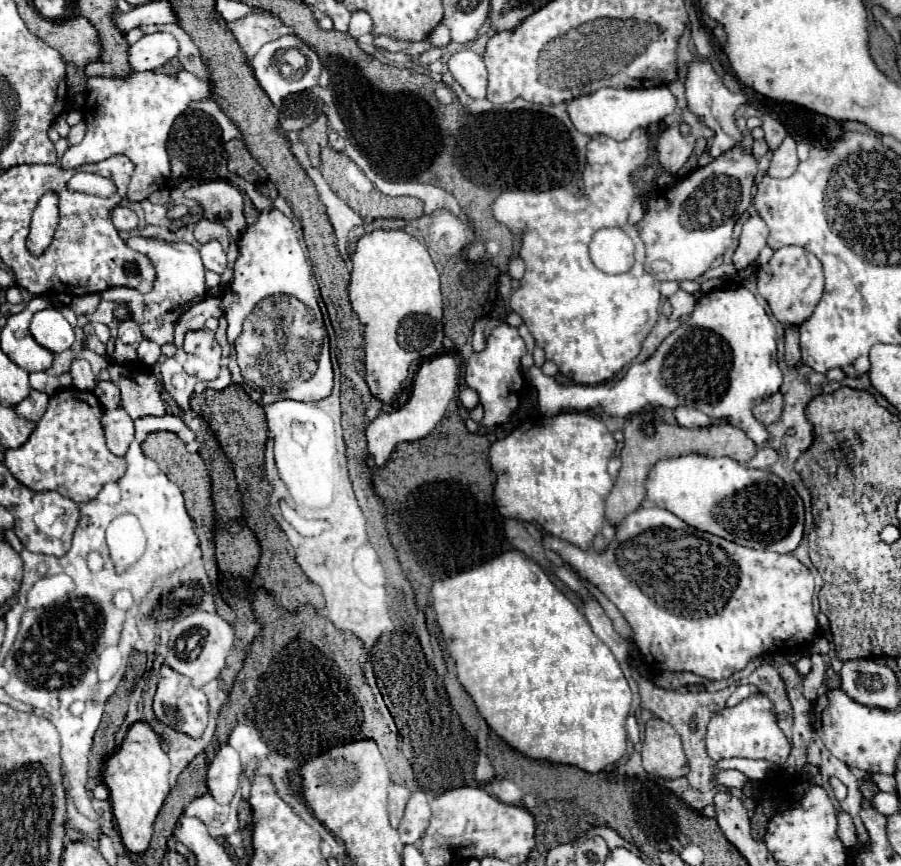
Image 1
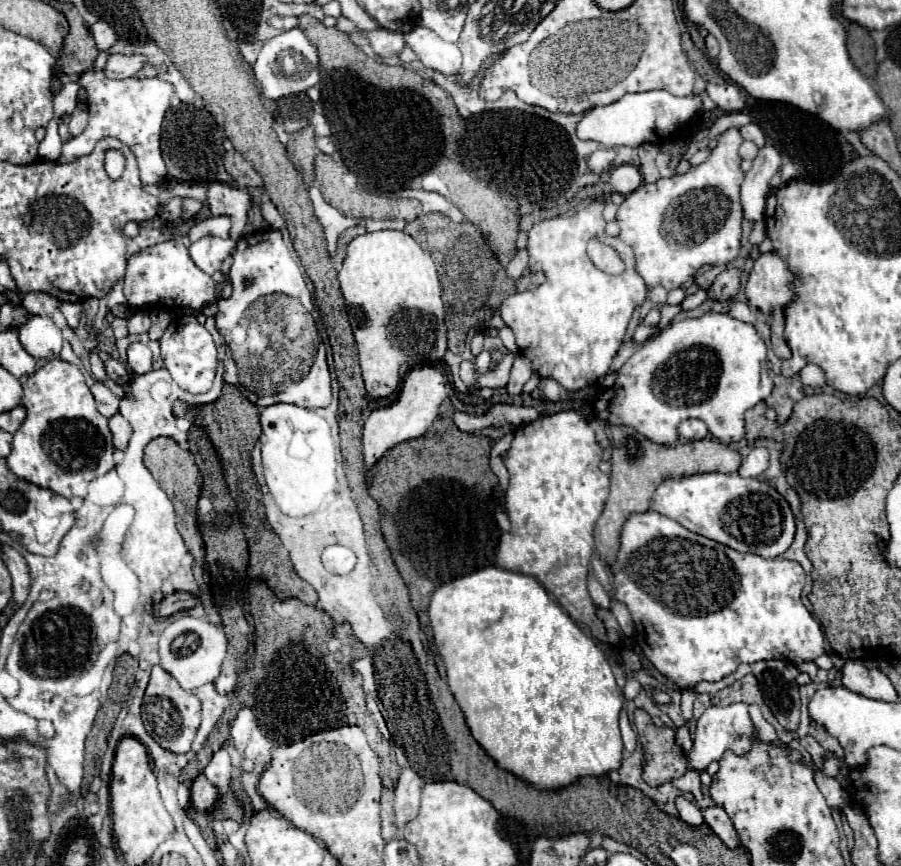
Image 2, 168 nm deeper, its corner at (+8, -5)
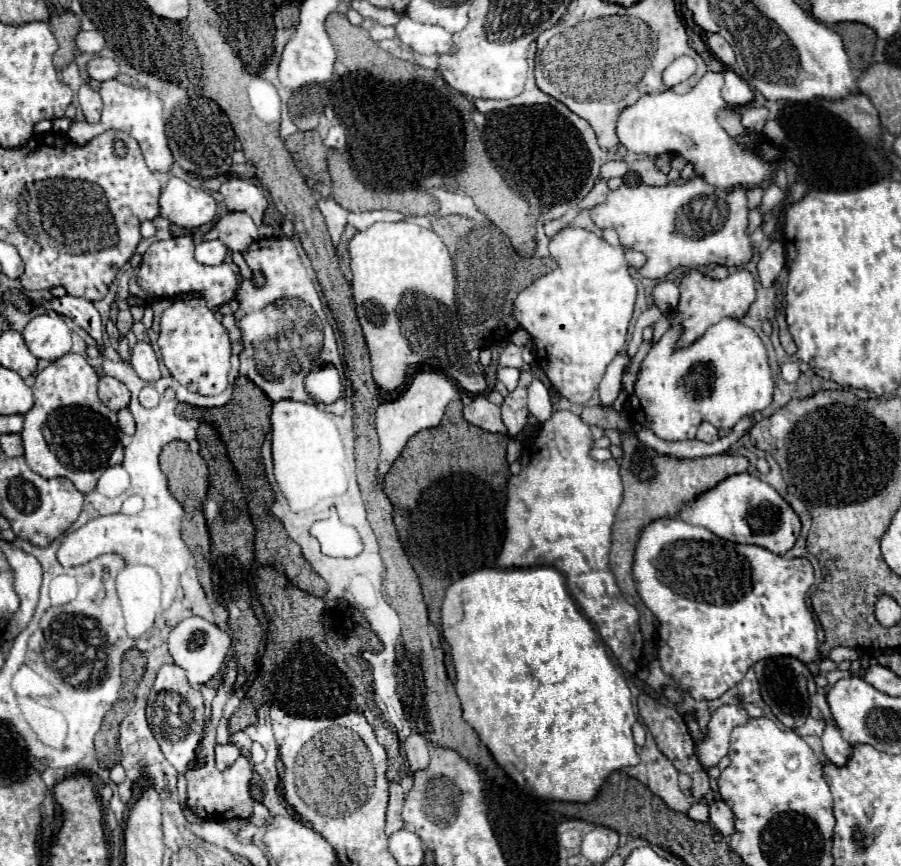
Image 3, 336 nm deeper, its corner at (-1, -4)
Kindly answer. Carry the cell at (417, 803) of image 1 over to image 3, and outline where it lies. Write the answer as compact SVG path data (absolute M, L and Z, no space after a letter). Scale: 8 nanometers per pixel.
M410 733L406 737L406 757L410 763L410 775L414 775L418 769L424 769L430 759L430 745L428 737L424 733Z

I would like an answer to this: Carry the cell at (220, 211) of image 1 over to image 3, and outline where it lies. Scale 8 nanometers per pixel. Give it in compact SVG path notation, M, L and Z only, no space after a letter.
M232 177L220 187L220 193L224 195L228 211L244 211L254 219L256 227L262 225L262 217L268 207L268 199L262 187L248 183L246 179Z

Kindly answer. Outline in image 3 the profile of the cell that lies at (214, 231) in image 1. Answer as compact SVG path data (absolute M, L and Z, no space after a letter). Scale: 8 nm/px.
M226 213L204 239L220 239L230 251L246 251L252 241L258 239L258 229L248 213Z

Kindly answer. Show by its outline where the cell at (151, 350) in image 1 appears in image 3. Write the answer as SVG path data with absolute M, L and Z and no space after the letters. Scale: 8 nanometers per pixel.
M136 343L132 349L132 367L144 381L158 381L160 379L160 365L154 355L154 349L150 343Z

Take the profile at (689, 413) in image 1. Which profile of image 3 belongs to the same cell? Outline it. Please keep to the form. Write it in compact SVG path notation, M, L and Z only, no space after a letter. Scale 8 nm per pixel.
M702 423L702 425L698 427L696 439L704 441L704 443L712 443L712 441L716 441L718 437L720 437L720 435L718 435L718 429L716 429L714 425L710 425L710 423Z

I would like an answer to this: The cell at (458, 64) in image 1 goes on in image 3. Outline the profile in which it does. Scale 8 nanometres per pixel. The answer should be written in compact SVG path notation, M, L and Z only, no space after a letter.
M402 17L402 21L396 25L396 33L400 41L416 53L440 55L440 53L452 53L456 49L452 35L438 25L424 25L408 17Z

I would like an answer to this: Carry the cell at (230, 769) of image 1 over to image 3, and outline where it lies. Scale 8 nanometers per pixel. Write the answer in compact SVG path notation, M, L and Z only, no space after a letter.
M216 743L216 767L222 771L226 767L230 767L236 759L238 759L240 751L234 743Z

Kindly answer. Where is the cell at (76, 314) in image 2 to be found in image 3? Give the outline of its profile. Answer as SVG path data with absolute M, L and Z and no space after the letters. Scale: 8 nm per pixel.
M68 353L62 359L50 363L42 373L36 375L34 391L34 407L24 415L24 457L32 471L50 479L50 477L68 477L74 487L82 493L90 493L96 487L98 477L104 473L108 465L122 463L122 443L120 443L120 427L116 421L116 413L110 411L98 399L98 375L88 365L82 355Z

